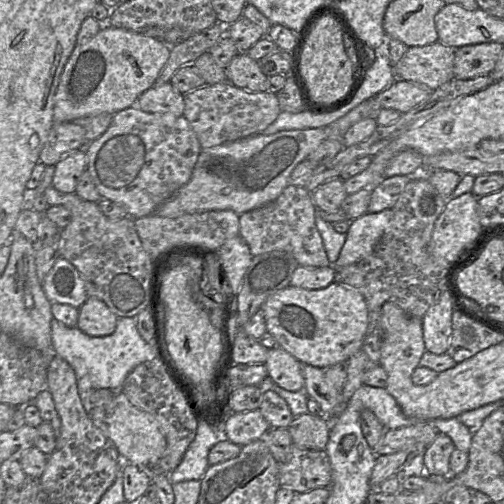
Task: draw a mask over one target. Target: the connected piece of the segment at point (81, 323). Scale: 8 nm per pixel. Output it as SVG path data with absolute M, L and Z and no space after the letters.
M88 297L79 308L77 328L86 335L103 337L111 335L117 325L118 317L102 301Z

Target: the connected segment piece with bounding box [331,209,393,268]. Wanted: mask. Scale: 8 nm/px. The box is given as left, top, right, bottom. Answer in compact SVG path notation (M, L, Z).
M392 209L367 212L351 220L345 243L335 263L335 268L355 263L373 253L393 217Z

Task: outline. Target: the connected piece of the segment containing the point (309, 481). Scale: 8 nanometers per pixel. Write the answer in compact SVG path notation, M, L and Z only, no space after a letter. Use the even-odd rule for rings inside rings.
M292 444L289 447L289 455L283 463L278 463L280 486L290 489L295 493L306 493L316 488L329 488L332 482L332 468L327 453L322 451L312 451L301 449Z

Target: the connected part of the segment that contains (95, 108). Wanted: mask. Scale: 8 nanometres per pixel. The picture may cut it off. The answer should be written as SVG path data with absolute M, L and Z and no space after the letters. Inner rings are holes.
M103 24L94 37L81 45L76 44L64 67L54 97L54 123L73 122L103 113L114 115L136 105L139 96L154 85L169 59L170 52L171 47L159 39Z

